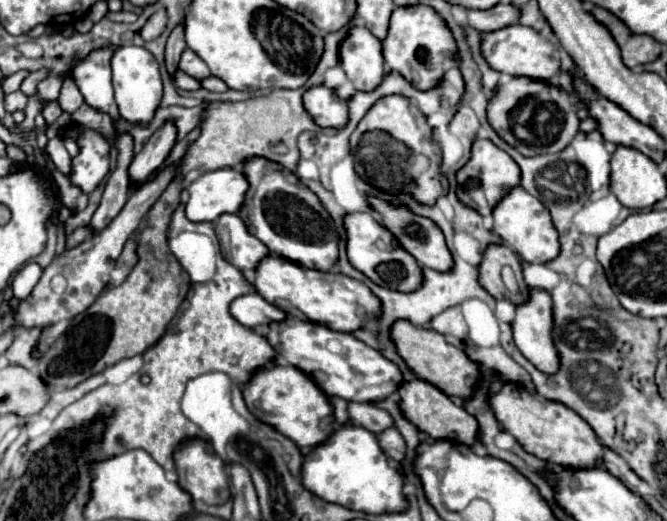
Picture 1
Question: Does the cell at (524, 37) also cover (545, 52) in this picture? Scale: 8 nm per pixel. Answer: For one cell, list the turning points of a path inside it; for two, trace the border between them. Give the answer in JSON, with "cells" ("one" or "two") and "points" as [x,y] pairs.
{"cells":"one","points":[[534,49]]}

